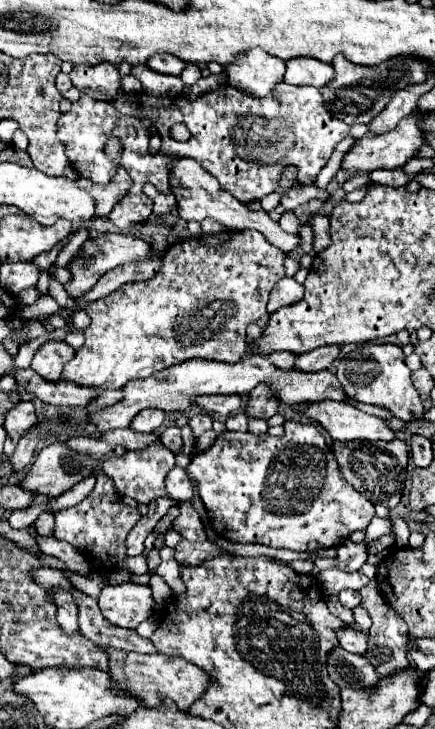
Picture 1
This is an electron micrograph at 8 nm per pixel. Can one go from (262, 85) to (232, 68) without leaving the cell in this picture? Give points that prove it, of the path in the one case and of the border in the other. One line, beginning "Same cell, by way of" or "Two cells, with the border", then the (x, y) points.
Same cell, by way of (246, 77)

